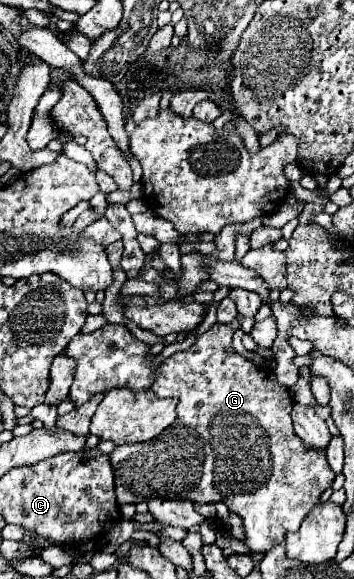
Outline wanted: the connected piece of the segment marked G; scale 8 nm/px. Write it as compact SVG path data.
M240 320L230 324L214 324L208 332L198 336L192 348L176 352L166 358L154 374L152 392L160 398L178 398L176 420L156 440L142 444L118 446L112 458L116 470L116 498L120 504L138 504L152 498L184 498L196 504L224 502L234 514L244 520L246 546L252 552L268 552L276 542L282 542L288 532L296 532L306 514L320 502L320 496L334 482L334 472L326 462L324 450L304 446L296 438L290 422L292 394L276 380L272 368L260 368L254 362L238 356L232 348L234 328Z

